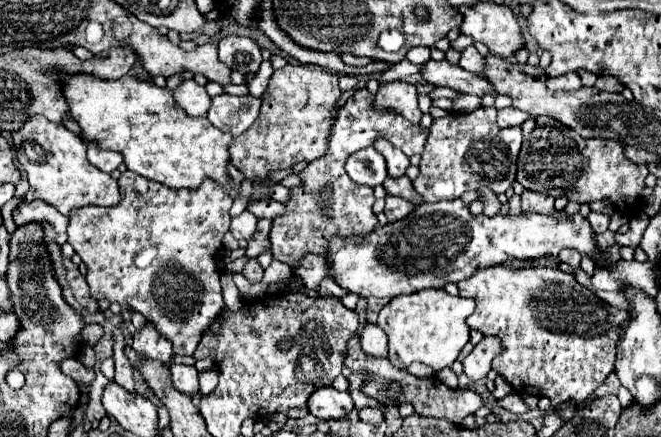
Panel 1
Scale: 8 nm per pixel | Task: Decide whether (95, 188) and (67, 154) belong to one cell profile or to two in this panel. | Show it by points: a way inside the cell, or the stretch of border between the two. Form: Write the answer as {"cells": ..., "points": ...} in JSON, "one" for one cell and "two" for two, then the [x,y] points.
{"cells":"one","points":[[81,173]]}

